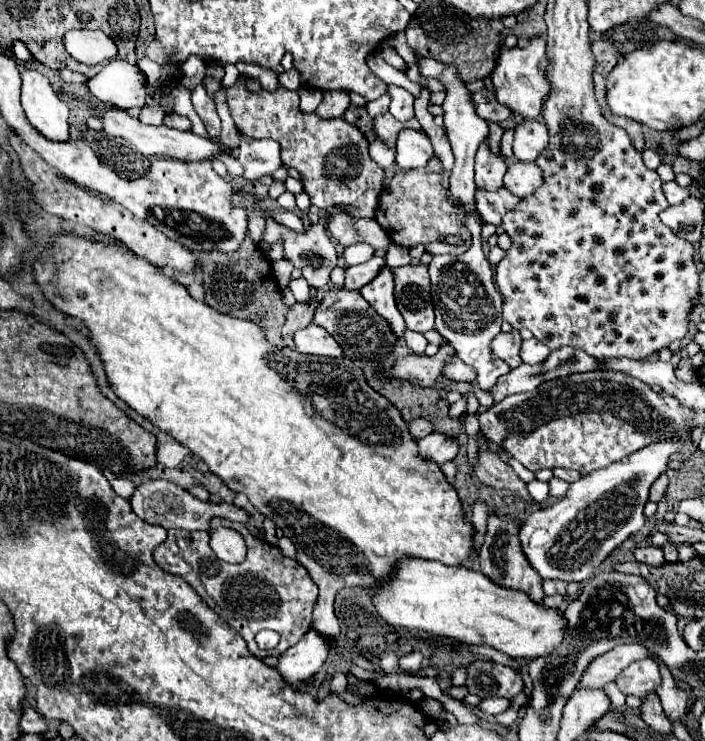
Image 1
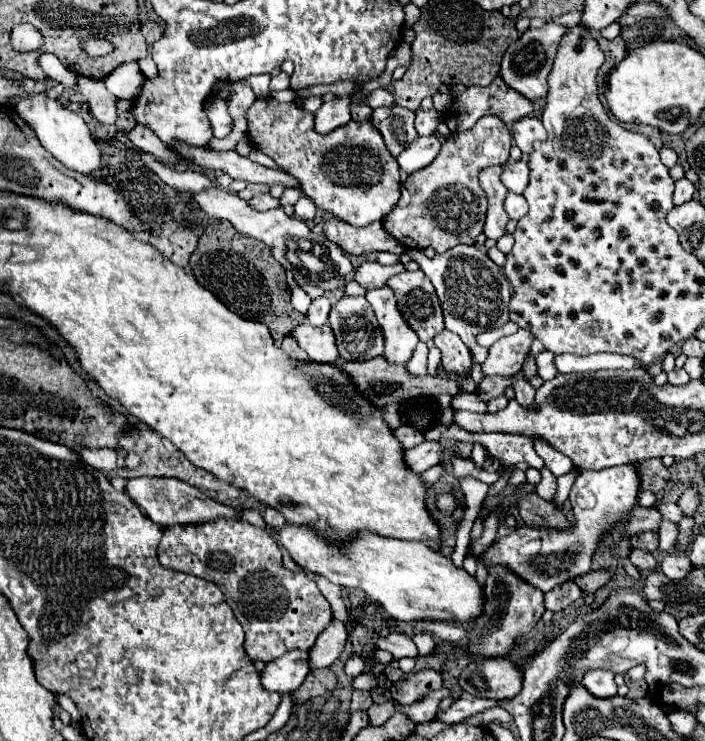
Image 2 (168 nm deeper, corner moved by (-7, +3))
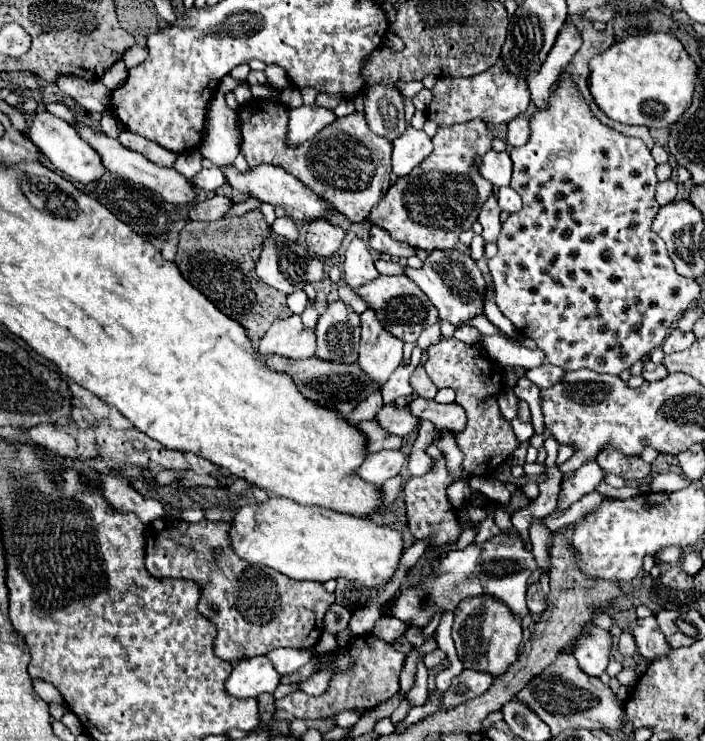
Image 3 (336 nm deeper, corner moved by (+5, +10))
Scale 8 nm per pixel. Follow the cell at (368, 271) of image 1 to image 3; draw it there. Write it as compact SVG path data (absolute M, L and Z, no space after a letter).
M360 238L350 240L346 256L344 256L342 270L344 270L344 282L354 290L380 276L366 244Z

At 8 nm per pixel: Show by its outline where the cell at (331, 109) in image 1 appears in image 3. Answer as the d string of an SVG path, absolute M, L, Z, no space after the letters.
M318 104L312 106L300 106L290 110L290 124L288 124L288 144L298 146L306 140L310 140L316 132L320 132L324 126L332 124L336 120L334 110L322 108Z

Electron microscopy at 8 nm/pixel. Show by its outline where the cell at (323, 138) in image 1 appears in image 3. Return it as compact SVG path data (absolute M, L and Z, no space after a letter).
M254 98L238 108L238 118L242 132L242 154L246 156L250 168L262 162L282 166L322 200L328 200L328 204L350 222L364 222L370 210L390 188L392 144L370 132L364 114L354 112L338 118L330 126L322 128L316 138L296 148L288 148L286 144L288 108L282 102Z

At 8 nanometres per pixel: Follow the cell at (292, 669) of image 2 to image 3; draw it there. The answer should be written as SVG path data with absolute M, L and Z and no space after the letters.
M256 656L242 660L228 678L228 692L236 698L254 698L264 692L274 692L280 684L280 674L268 660L268 656Z

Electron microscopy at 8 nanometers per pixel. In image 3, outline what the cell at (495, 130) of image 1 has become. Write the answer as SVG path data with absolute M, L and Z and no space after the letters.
M480 118L466 124L438 128L432 138L432 154L410 174L398 178L390 186L384 200L372 208L368 216L370 222L384 228L394 240L426 252L434 248L454 248L460 232L472 228L484 200L492 192L492 184L472 170L474 156L484 156L492 148L492 140L494 132Z

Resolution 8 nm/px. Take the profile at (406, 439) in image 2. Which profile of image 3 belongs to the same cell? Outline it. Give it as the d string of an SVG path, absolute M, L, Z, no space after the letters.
M368 420L368 422L360 422L358 428L366 434L368 438L368 454L372 452L380 452L384 448L400 448L402 446L402 438L400 436L394 436L394 434L388 434L380 422L376 420Z

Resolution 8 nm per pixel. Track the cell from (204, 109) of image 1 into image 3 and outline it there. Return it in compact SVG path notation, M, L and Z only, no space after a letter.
M216 92L208 106L200 154L208 158L212 164L224 166L234 162L238 152L240 152L238 112L228 108L222 92Z

